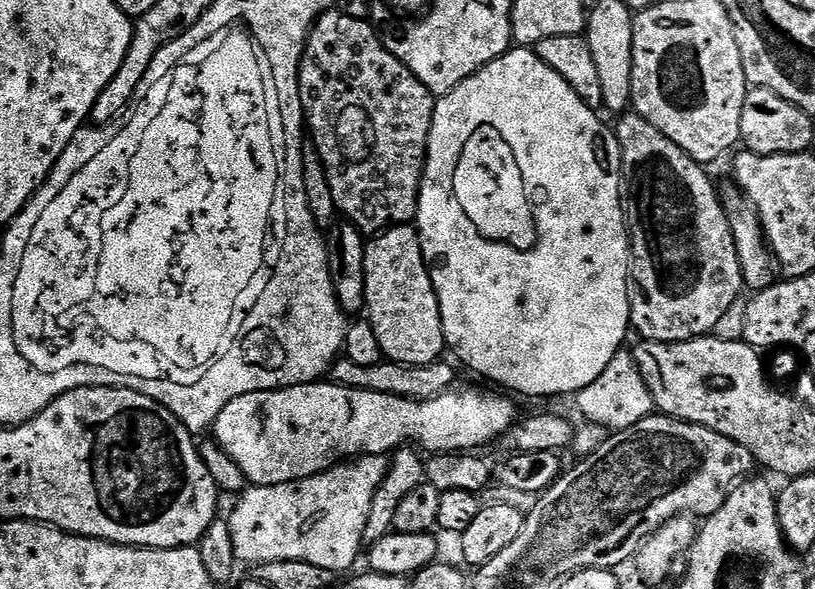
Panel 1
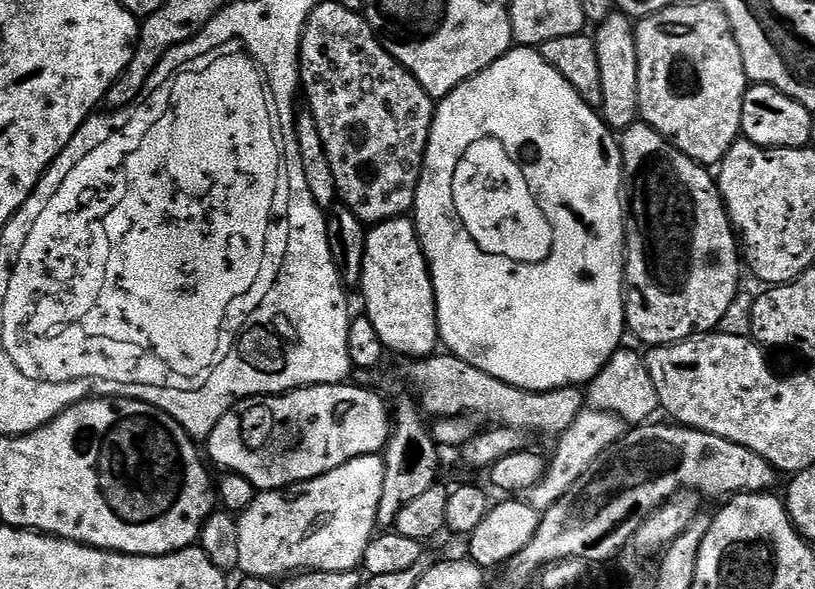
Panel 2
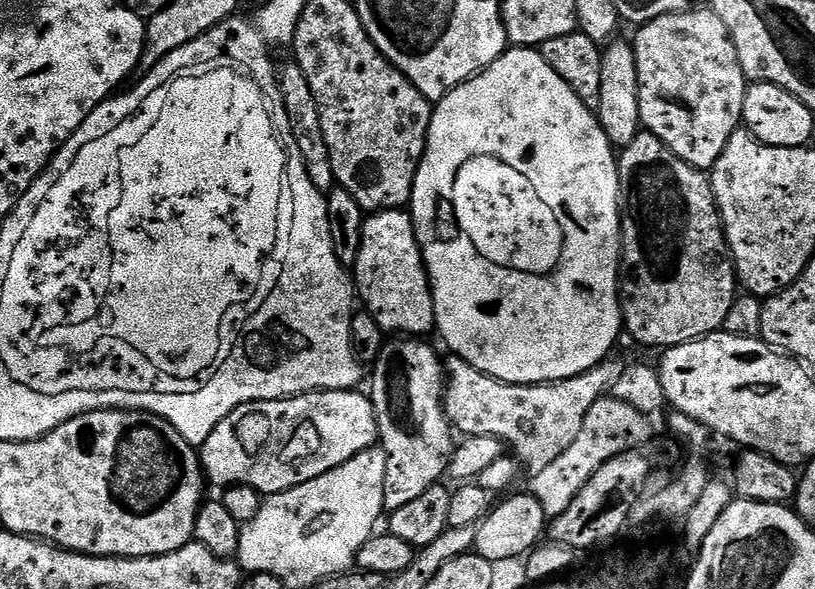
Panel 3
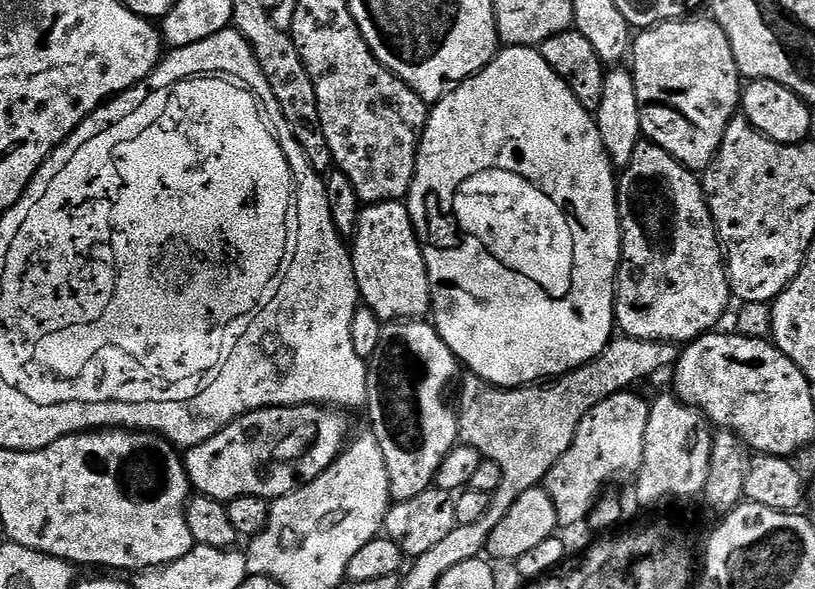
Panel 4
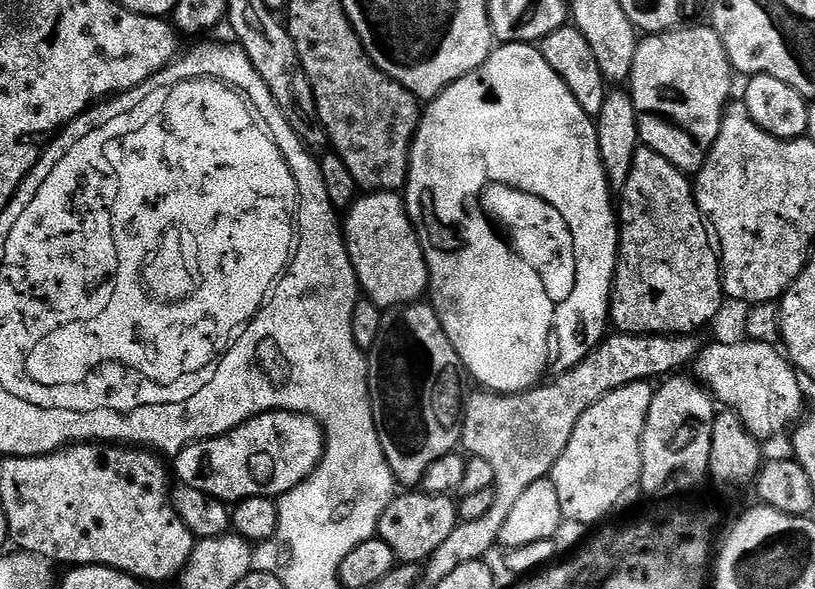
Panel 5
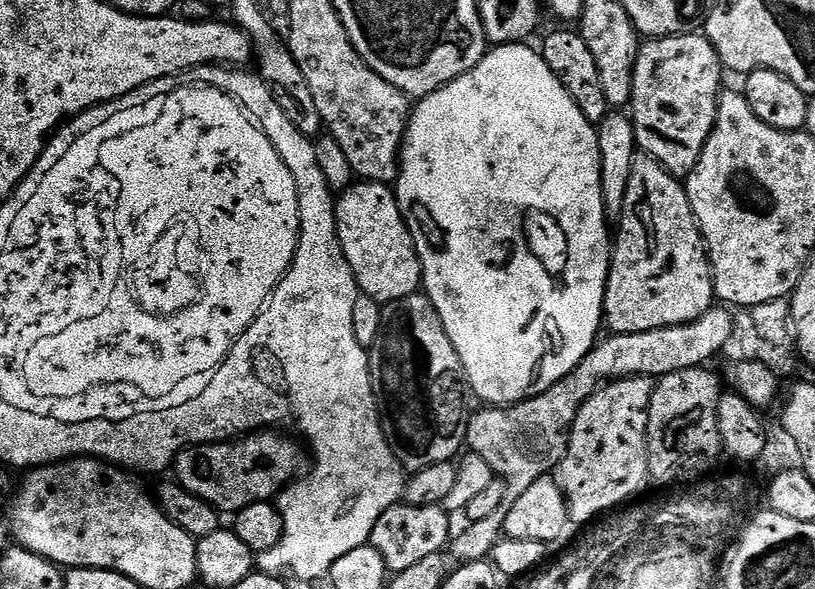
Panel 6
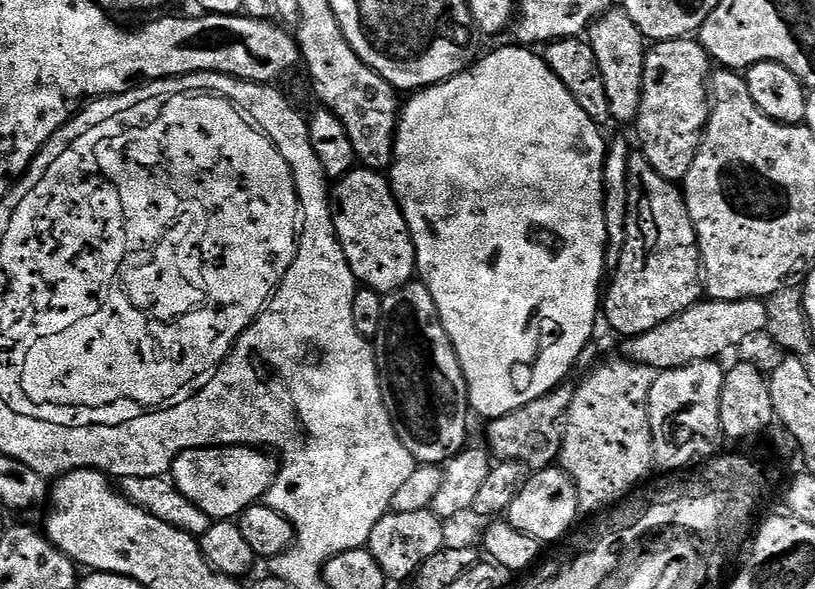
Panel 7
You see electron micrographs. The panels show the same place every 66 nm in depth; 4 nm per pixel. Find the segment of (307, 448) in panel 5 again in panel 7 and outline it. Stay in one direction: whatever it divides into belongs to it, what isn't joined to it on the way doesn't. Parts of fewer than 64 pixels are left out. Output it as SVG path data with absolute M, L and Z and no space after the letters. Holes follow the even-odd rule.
M234 444L218 448L191 448L180 452L178 458L172 463L170 479L179 492L186 494L186 498L190 498L190 502L194 502L198 510L206 510L208 517L215 522L236 520L252 504L261 503L270 490L270 486L275 482L277 471L278 460L275 455L256 446Z

